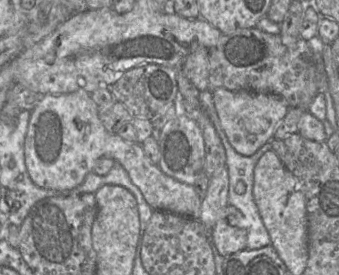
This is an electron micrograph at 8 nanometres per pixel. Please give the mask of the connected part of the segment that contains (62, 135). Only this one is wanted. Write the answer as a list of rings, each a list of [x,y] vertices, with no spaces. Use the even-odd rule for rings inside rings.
[[[77,91],[70,94],[42,95],[32,110],[24,143],[25,165],[35,185],[51,190],[70,190],[79,186],[93,172],[98,160],[109,157],[127,171],[145,200],[154,210],[176,213],[199,220],[202,199],[193,185],[166,175],[146,156],[142,144],[127,142],[109,133],[100,121],[91,94]]]

